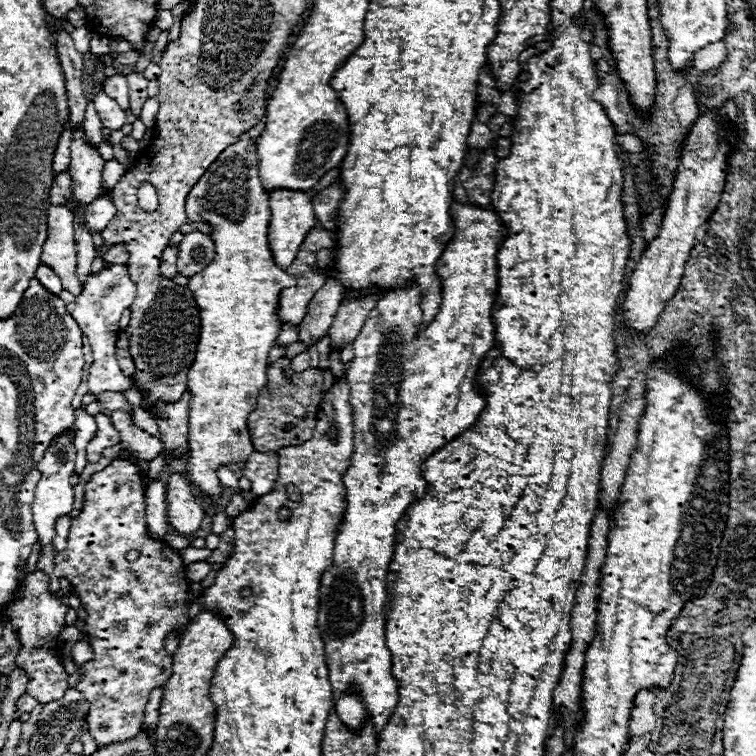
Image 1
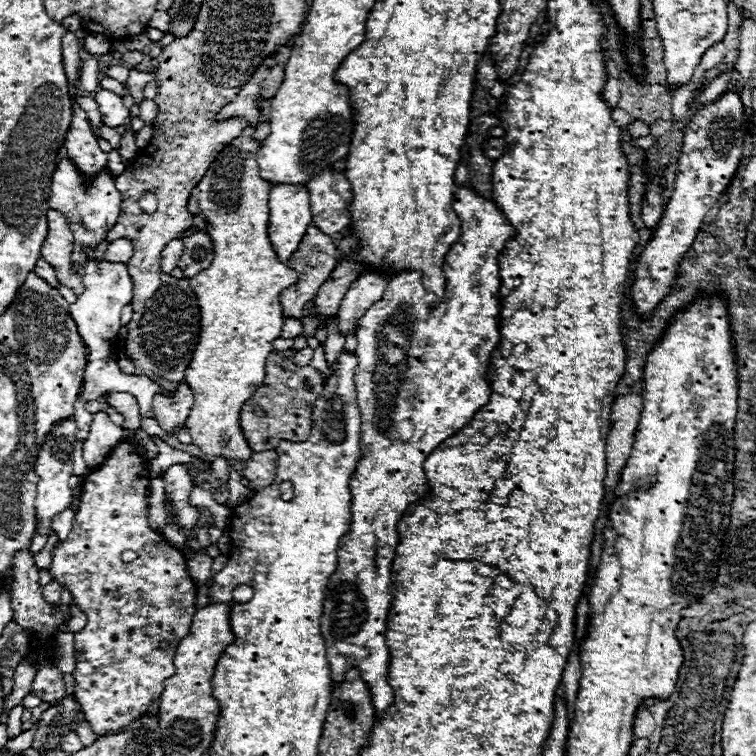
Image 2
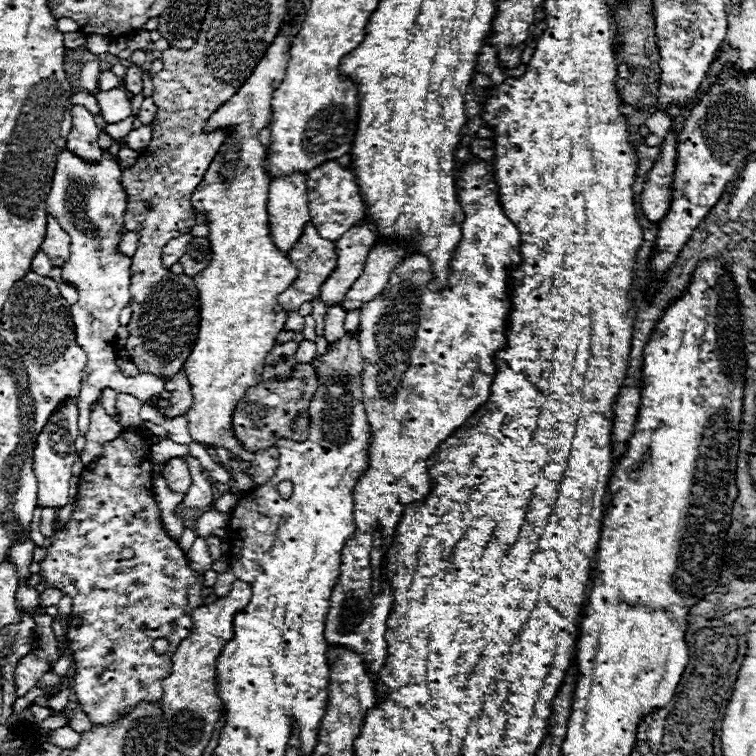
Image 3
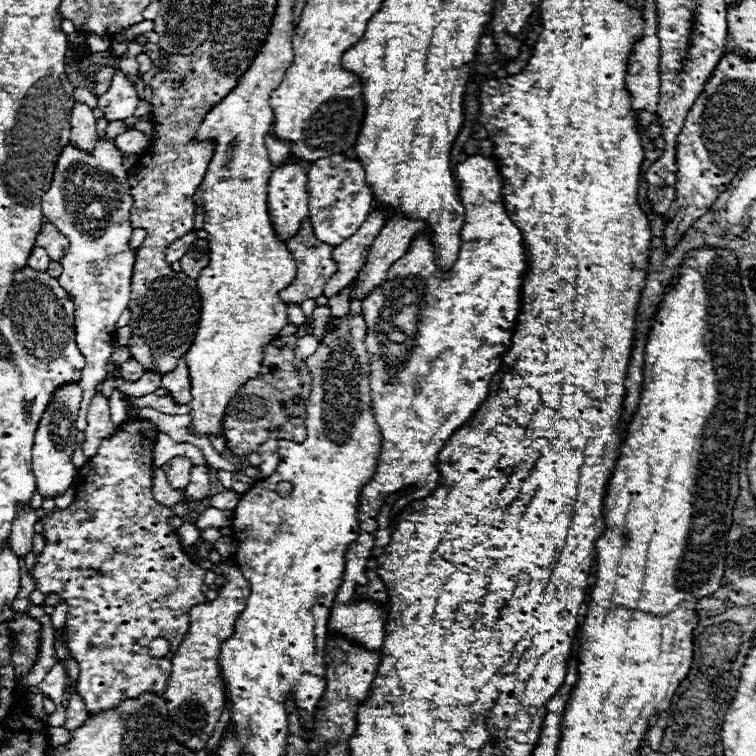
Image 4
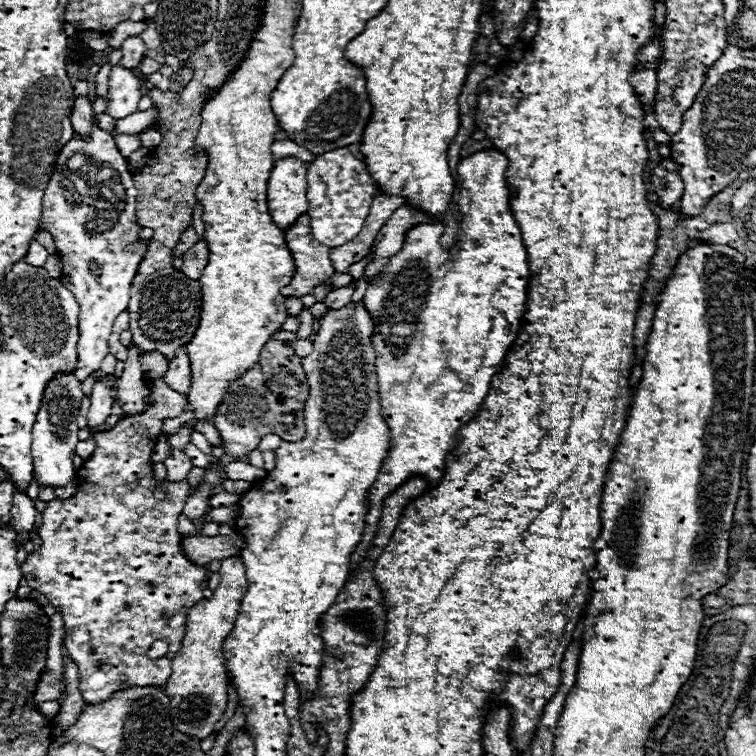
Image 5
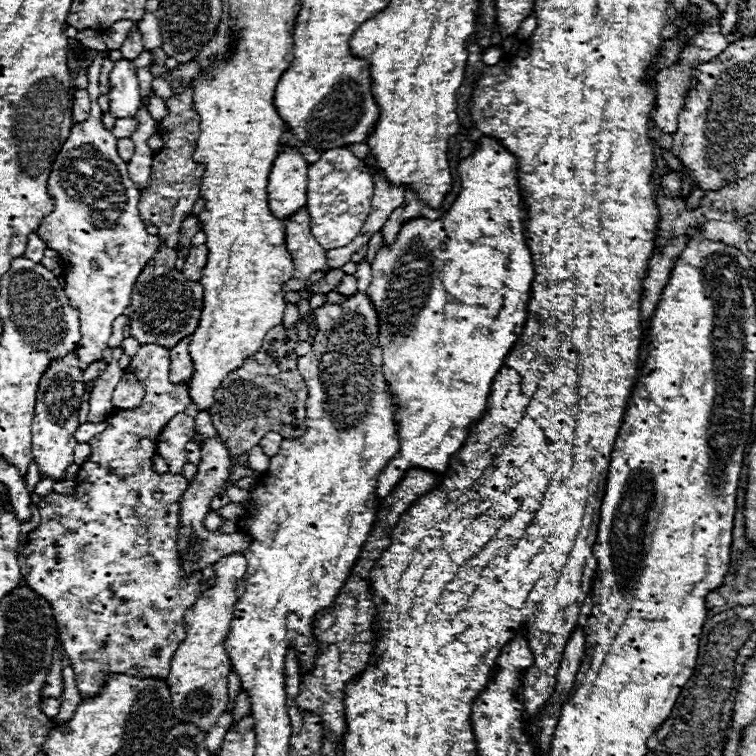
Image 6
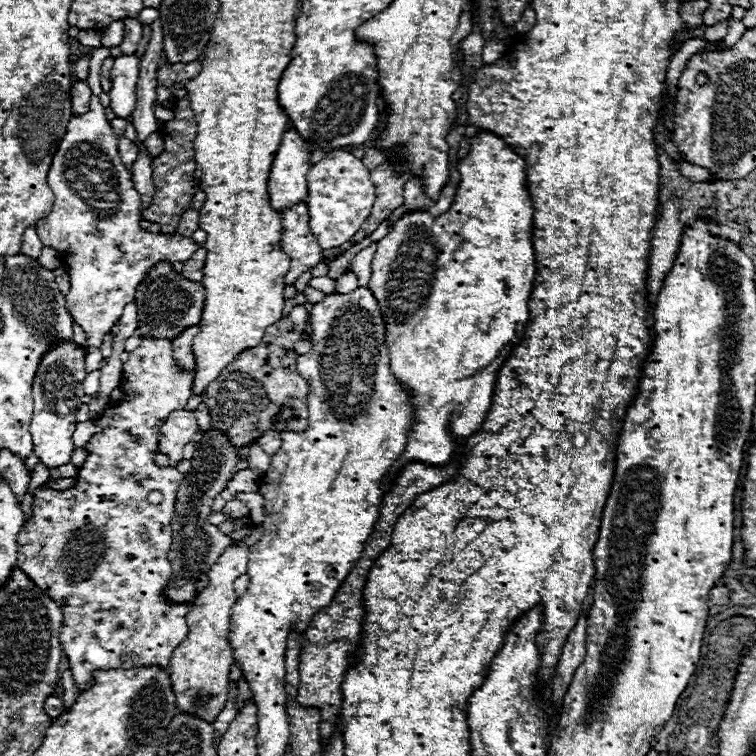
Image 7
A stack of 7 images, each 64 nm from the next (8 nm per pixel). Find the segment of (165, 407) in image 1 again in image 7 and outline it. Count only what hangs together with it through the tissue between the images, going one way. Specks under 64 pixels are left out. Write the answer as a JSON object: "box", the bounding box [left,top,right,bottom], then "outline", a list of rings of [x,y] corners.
{"box":[174,324,200,372],"outline":[[[200,324],[186,328],[186,332],[182,332],[180,336],[176,336],[174,344],[174,360],[178,360],[178,366],[182,366],[184,370],[194,372],[196,364],[194,364],[194,352],[192,352],[192,340],[194,336],[200,332]]]}

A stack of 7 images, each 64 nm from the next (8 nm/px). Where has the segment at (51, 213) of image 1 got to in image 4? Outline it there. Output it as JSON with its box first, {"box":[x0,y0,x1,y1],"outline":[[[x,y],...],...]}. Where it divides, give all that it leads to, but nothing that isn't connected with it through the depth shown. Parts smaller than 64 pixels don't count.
{"box":[36,222,68,260],"outline":[[[50,222],[42,226],[36,242],[48,252],[48,256],[52,260],[60,260],[64,256],[64,248],[68,246],[68,240]]]}

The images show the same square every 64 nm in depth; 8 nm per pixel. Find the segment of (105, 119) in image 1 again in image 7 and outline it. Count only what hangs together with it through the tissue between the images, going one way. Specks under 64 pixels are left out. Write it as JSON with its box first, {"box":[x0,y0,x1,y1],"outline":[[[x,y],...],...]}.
{"box":[110,54,140,118],"outline":[[[122,54],[114,60],[114,68],[110,72],[112,88],[110,88],[110,108],[116,116],[128,118],[136,108],[136,84],[138,84],[140,60],[136,54]]]}

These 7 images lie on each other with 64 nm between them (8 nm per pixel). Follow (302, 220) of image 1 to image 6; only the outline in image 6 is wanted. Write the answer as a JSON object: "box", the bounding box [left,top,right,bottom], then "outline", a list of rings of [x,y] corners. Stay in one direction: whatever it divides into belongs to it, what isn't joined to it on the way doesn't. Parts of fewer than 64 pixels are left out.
{"box":[268,148,308,218],"outline":[[[294,148],[282,150],[268,178],[268,205],[276,218],[286,218],[306,206],[306,176],[308,162]]]}

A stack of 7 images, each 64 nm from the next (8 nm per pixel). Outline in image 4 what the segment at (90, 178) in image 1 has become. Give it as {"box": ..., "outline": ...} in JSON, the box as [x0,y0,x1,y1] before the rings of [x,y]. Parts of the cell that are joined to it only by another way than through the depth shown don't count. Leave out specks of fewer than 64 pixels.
{"box":[70,102,96,150],"outline":[[[76,102],[72,108],[72,136],[70,142],[78,148],[92,150],[96,144],[96,120],[92,110],[84,102]]]}

